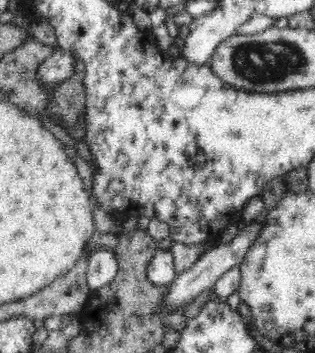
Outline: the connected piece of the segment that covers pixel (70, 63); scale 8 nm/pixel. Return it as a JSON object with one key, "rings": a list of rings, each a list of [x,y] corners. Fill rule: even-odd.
{"rings":[[[56,48],[36,68],[35,76],[42,87],[53,87],[74,72],[76,57],[69,51]]]}

